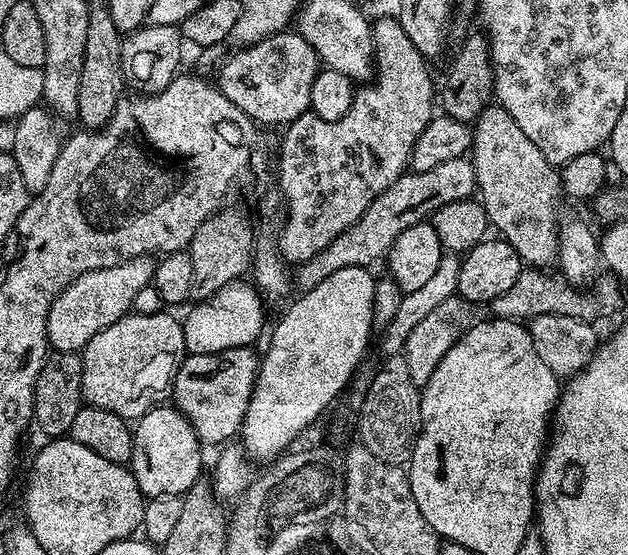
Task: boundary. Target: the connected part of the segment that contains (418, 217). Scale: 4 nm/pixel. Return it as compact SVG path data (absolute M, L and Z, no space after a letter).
M466 157L448 159L448 163L440 163L440 167L432 167L432 171L420 171L402 174L390 189L385 189L320 255L312 255L303 265L297 266L292 273L292 285L299 294L312 291L319 283L324 283L328 275L336 275L336 271L344 271L344 267L374 267L378 260L385 258L390 252L392 243L400 239L400 234L408 231L408 227L420 224L427 220L436 210L444 207L444 203L456 203L473 198L476 193L476 175L474 174L473 160Z

